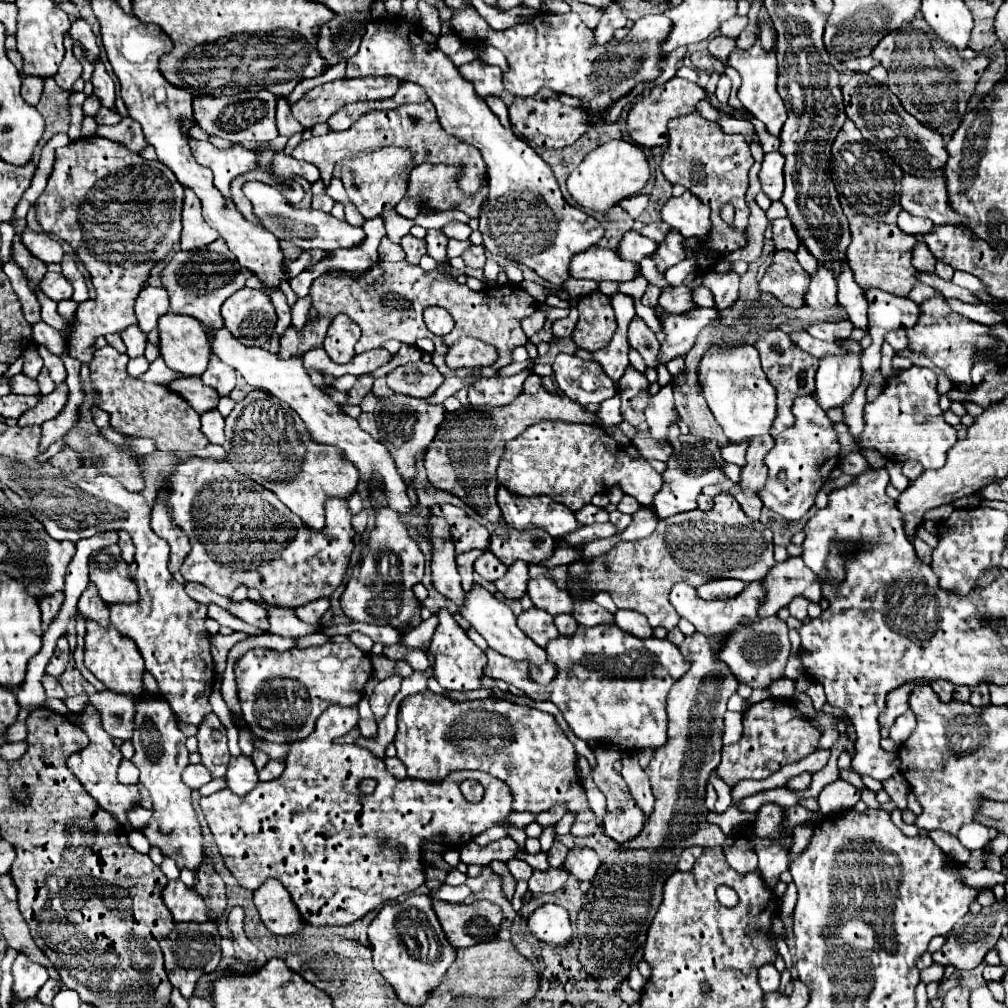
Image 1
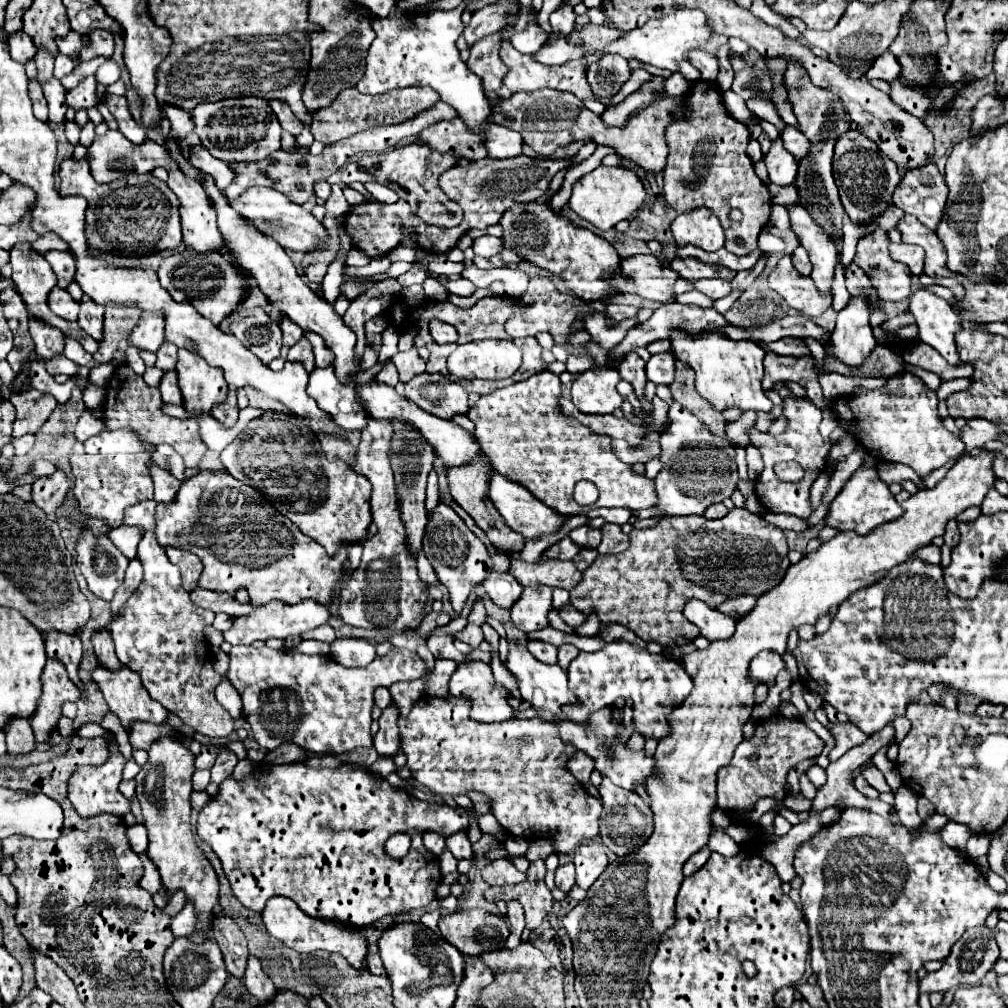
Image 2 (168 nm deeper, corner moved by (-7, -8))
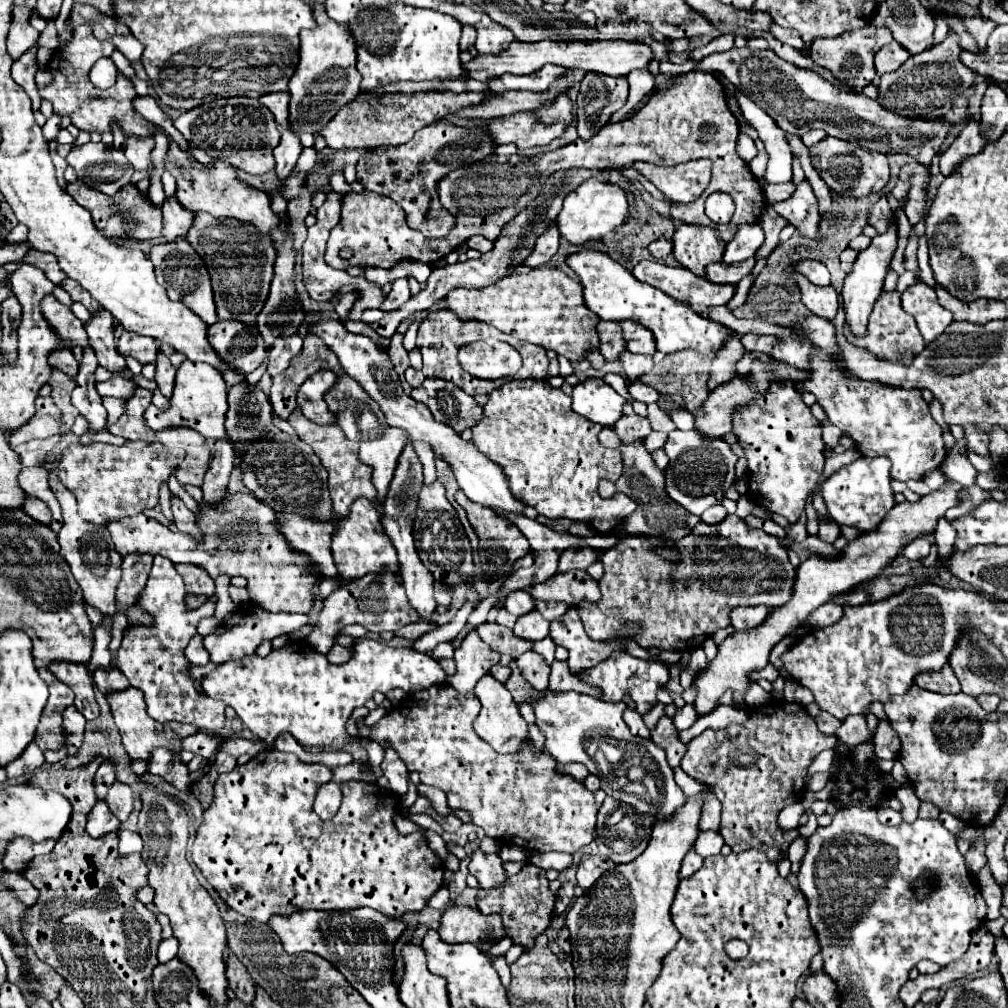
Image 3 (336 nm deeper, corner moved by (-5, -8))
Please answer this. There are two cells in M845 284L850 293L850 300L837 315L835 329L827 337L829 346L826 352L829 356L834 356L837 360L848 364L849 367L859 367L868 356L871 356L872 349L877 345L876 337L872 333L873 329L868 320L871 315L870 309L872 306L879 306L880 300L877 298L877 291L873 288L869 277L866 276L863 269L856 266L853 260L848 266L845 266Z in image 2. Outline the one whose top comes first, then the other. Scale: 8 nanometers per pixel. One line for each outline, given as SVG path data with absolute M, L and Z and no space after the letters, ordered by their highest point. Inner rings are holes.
M853 260L848 266L845 266L845 284L850 296L865 296L874 307L880 305L877 291L873 288L869 277L866 276L863 269L856 266Z
M850 296L849 303L839 311L835 329L827 337L827 353L849 367L859 367L871 356L877 341L869 323L872 302L865 296Z

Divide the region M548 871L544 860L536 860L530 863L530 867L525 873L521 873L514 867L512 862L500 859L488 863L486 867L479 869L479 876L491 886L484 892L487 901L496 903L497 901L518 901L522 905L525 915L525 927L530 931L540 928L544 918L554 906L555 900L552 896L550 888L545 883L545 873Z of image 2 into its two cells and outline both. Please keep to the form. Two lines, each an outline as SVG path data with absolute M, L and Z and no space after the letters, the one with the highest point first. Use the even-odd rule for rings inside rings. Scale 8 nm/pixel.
M500 859L488 863L478 871L479 876L489 886L514 885L525 880L525 873L521 873L512 862Z
M536 860L530 863L522 883L491 886L484 892L484 897L493 903L501 900L518 901L524 910L525 927L534 931L540 928L555 903L551 890L545 883L547 871L544 860Z

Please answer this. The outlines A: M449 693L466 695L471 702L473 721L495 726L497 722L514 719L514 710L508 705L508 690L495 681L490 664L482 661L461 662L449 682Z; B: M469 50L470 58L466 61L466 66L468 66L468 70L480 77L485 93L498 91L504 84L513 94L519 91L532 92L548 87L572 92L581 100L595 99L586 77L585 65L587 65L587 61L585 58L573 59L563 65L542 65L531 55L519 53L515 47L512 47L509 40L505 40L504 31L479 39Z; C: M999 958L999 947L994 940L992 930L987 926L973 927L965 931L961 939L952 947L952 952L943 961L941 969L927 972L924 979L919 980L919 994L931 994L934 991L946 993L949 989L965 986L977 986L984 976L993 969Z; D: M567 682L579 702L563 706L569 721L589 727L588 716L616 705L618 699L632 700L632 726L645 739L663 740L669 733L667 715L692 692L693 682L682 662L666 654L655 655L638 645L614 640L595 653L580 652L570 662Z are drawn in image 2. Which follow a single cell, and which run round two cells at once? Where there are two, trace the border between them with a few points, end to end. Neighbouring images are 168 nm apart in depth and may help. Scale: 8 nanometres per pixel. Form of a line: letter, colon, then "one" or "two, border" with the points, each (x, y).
A: one
B: two, border (504, 39), (498, 51), (499, 57), (507, 67), (507, 72), (502, 80), (503, 83)
C: one
D: one

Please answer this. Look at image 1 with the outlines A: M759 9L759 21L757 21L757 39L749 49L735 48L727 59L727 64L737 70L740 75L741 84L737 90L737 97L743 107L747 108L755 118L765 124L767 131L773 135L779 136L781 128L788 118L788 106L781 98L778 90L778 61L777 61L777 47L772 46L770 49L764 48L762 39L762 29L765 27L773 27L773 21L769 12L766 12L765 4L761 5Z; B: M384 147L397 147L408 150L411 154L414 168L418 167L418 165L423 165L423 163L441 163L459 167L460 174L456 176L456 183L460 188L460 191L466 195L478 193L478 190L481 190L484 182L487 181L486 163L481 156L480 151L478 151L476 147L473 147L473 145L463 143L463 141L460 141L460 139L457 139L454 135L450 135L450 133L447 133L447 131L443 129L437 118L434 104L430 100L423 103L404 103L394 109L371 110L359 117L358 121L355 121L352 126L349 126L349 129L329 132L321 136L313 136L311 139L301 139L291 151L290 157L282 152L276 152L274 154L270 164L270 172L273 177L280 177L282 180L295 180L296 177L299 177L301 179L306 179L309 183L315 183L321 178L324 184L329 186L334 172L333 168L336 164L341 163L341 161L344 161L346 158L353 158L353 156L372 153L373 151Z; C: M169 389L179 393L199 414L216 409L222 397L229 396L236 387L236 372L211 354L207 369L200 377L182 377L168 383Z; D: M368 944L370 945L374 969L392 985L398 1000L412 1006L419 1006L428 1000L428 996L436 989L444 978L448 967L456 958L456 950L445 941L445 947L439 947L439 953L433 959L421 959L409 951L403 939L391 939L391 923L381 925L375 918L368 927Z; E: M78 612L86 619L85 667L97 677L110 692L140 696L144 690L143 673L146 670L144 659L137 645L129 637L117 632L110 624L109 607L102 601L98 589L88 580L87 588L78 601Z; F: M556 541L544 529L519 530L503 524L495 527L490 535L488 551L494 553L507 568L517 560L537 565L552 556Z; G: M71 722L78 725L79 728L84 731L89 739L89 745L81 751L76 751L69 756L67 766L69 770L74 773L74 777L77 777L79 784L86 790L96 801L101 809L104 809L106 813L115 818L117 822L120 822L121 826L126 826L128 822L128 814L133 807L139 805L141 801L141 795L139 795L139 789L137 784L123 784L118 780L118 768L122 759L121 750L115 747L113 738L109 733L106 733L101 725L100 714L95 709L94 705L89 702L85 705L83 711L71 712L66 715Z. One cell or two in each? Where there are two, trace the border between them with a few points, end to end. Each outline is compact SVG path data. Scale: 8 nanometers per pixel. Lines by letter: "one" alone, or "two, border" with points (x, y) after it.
A: one
B: two, border (290, 156), (310, 161), (316, 167), (320, 177)
C: two, border (200, 377), (205, 384), (210, 386), (221, 397)
D: one
E: two, border (86, 620), (94, 619), (103, 627), (110, 624)
F: one
G: one

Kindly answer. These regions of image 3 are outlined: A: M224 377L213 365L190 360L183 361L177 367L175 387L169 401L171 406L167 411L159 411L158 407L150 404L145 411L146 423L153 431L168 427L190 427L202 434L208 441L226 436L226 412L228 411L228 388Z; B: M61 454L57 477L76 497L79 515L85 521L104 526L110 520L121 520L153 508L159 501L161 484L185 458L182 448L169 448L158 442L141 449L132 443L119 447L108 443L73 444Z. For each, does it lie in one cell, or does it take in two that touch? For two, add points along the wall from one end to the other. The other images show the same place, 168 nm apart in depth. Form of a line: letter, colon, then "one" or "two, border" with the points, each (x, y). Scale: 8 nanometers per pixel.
A: one
B: one

